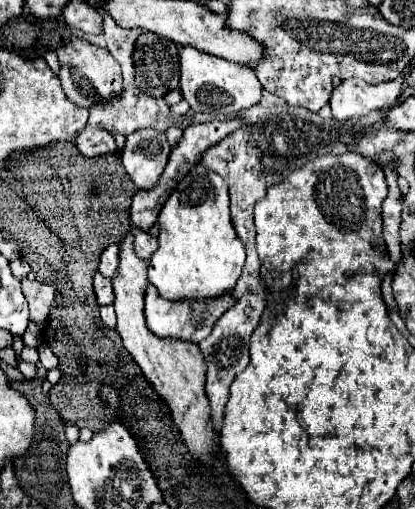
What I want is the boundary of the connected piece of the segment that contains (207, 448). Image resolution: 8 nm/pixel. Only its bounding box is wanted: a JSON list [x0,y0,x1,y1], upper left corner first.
[113,237,219,467]

